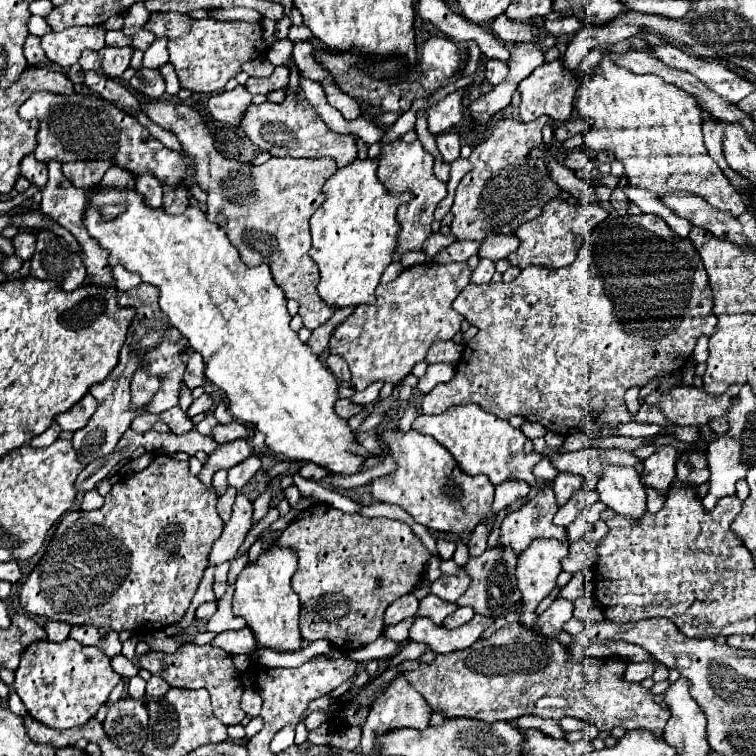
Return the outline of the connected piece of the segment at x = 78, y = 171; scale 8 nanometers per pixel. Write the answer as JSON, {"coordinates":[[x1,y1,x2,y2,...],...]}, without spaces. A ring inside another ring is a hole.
{"coordinates":[[100,160,100,162,66,162,62,164,62,172,68,180,72,180,72,184,76,184,76,188,92,188,96,186,104,172,112,166,112,162,108,160]]}

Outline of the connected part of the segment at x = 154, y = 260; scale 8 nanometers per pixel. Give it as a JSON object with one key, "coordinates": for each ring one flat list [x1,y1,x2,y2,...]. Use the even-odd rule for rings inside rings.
{"coordinates":[[90,190,84,224,88,234,110,252,110,266,122,264,126,270,138,272,142,282,158,288,162,312,168,314,172,326,188,338,190,348,202,354,206,378,226,392,232,416,238,422,252,424,260,430,272,452,298,462,314,462,330,474,352,476,364,470,364,462,374,456,358,444,348,420,334,412,334,404,340,398,340,382,290,328,292,318,286,310,284,292,274,284,268,264,254,266,252,270,242,264,238,250,216,224,206,220,206,214,200,208,190,206,182,216,170,216,164,208,154,210,146,206,142,196,134,190],[104,204,126,204,128,210,112,222,104,222,100,218,100,208]]}

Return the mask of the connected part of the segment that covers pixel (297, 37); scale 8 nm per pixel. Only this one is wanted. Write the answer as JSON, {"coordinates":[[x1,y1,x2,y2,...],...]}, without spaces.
{"coordinates":[[292,8,292,14,290,14,290,20,292,20,292,28,290,28,290,34,288,34,288,40,292,42,308,42,312,40,312,32,302,24,302,16,296,8]]}

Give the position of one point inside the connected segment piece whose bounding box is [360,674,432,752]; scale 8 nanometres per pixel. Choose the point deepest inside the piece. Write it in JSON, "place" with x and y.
{"place":[400,706]}

